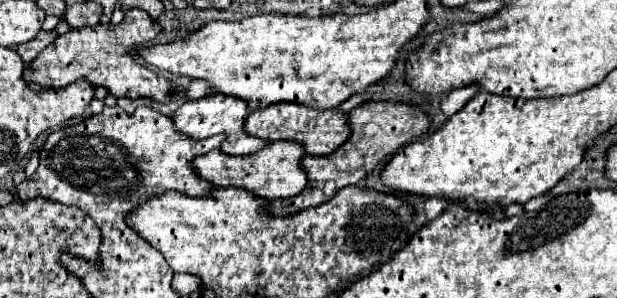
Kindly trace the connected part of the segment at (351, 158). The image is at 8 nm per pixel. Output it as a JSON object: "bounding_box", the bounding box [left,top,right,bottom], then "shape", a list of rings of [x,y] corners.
{"bounding_box":[266,103,430,217],"shape":[[[362,103],[348,113],[348,125],[352,131],[350,137],[334,153],[324,155],[322,159],[310,159],[310,155],[302,157],[300,167],[308,177],[304,191],[290,199],[268,203],[266,211],[270,215],[276,215],[276,217],[294,215],[298,211],[316,207],[332,199],[334,193],[346,185],[358,185],[378,163],[382,163],[386,157],[404,149],[404,145],[414,141],[414,137],[424,135],[428,131],[430,119],[418,107],[412,107],[408,103]]]}

